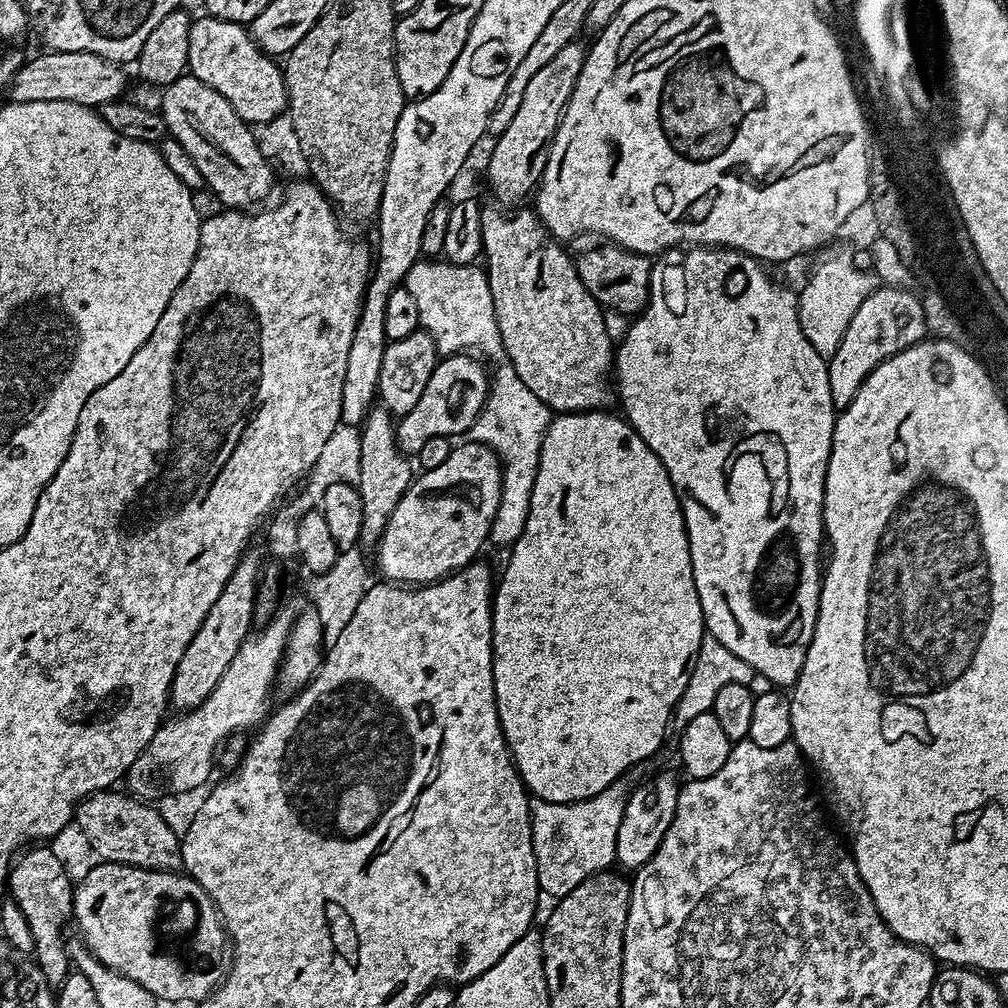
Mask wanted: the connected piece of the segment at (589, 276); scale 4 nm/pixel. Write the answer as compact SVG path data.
M611 242L588 244L580 253L575 253L576 269L593 298L605 309L613 308L627 318L643 313L650 299L650 283L652 263L649 257L632 252L629 248L621 248Z

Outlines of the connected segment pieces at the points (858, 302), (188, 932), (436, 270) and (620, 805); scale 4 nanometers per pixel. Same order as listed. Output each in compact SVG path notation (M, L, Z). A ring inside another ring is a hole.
M848 254L824 256L813 266L808 285L798 292L798 311L802 334L820 356L831 358L836 353L850 326L850 318L858 314L858 306L862 306L877 287L875 271L859 269Z
M101 862L75 885L72 915L74 924L80 927L79 935L84 944L99 961L140 984L163 1003L199 1002L223 979L222 958L226 956L224 922L212 897L187 874Z
M421 258L407 272L404 286L413 295L414 302L417 303L420 328L430 334L439 355L457 355L462 351L475 352L474 350L479 350L481 354L478 354L483 359L488 358L492 362L500 360L496 364L497 369L492 372L488 397L484 401L484 406L466 434L471 443L484 444L491 448L501 463L500 501L496 516L492 520L490 540L491 543L511 546L520 539L522 530L528 524L530 498L532 497L532 487L536 481L536 467L540 461L541 442L552 421L552 411L541 400L538 400L529 387L518 378L517 372L507 360L501 334L498 331L497 315L494 314L493 295L490 292L487 271L483 267L476 264L451 264L445 260Z
M617 782L594 794L589 800L579 800L569 804L546 802L533 799L528 810L528 820L532 824L532 845L534 862L538 870L540 891L545 897L564 897L580 882L584 882L597 872L613 867L616 859L618 825L626 810L629 785Z

